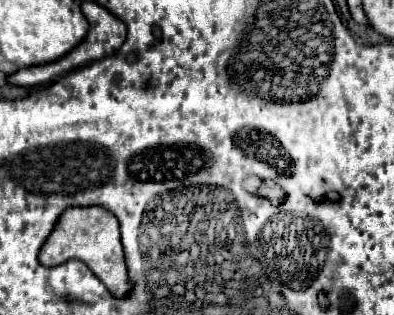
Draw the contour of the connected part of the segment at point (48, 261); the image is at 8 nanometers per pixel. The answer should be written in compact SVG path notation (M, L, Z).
M72 207L60 217L60 223L54 227L52 235L40 251L40 263L54 267L68 259L84 261L114 297L126 297L128 291L132 291L124 261L124 249L120 243L118 221L102 207Z

